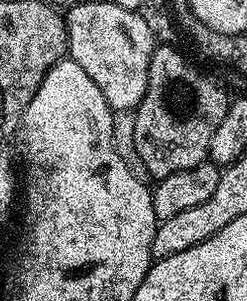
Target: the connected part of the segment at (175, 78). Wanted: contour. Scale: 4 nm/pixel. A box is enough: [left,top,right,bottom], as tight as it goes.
[134,45,230,181]

